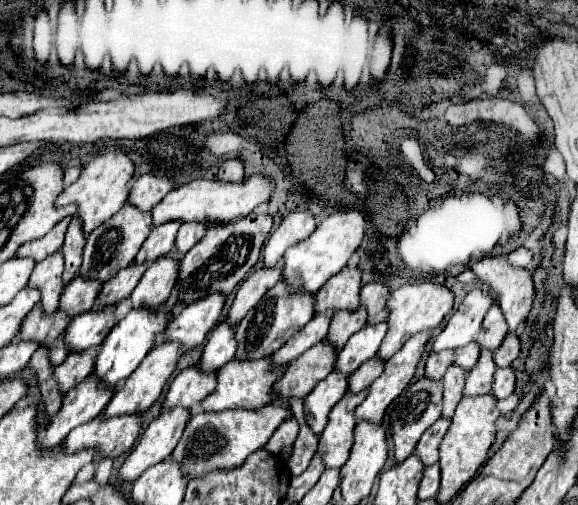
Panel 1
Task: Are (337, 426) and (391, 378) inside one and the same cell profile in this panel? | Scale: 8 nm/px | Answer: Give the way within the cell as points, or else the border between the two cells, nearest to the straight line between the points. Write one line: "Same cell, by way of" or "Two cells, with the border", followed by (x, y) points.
Two cells, with the border (356, 423), (354, 411), (359, 407), (359, 404), (361, 404), (361, 402), (363, 402), (363, 400), (367, 397), (368, 390)

